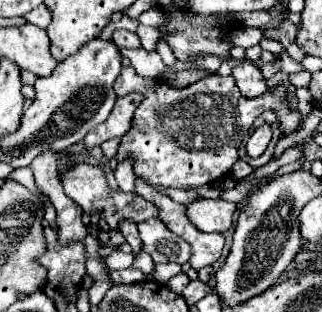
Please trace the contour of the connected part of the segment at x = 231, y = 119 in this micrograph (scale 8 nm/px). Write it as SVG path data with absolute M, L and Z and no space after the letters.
M123 67L113 85L117 97L129 93L143 93L143 101L135 109L131 129L121 137L115 159L133 161L135 177L149 185L167 185L183 189L187 185L205 185L217 181L229 173L231 165L239 159L237 147L233 143L243 139L253 121L267 109L275 111L283 129L293 131L299 123L299 113L291 113L285 99L283 87L275 87L265 95L255 99L241 97L231 75L211 75L187 87L171 87L159 79L145 79L135 73L135 69Z

